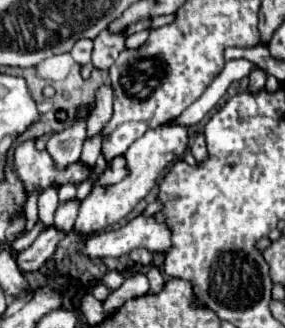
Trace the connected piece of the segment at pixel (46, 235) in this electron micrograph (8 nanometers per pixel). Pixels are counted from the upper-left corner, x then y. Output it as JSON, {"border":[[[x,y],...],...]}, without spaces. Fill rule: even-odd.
{"border":[[[47,226],[41,230],[41,234],[37,236],[37,240],[23,252],[19,252],[17,256],[17,264],[19,268],[27,270],[27,272],[33,272],[33,270],[39,270],[47,258],[55,252],[55,246],[67,236],[67,232],[59,230],[57,226]]]}

